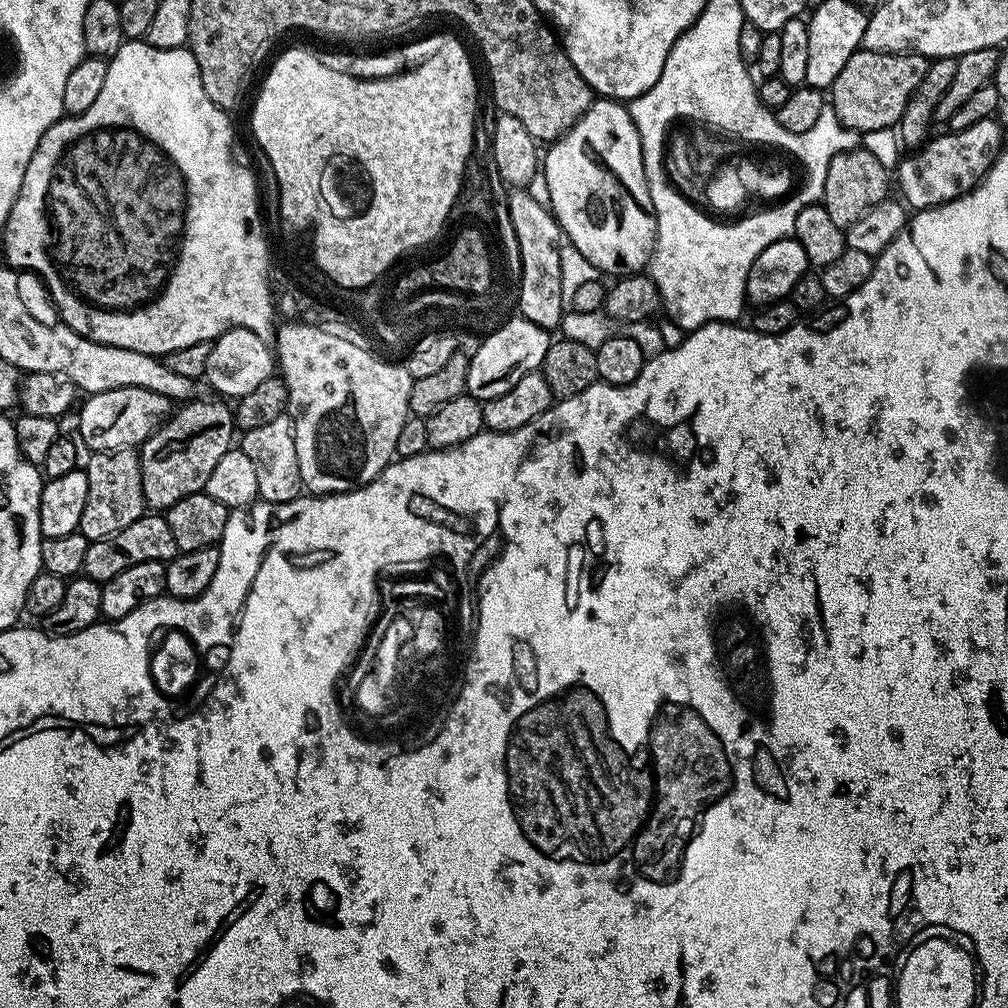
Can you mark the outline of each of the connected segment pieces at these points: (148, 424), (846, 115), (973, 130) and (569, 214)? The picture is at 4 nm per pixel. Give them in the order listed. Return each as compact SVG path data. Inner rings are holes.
M119 388L93 392L80 408L78 440L92 452L107 452L109 448L136 448L144 443L170 415L170 401L154 390ZM84 443L84 444L83 444Z
M857 50L850 62L842 66L842 74L834 78L830 106L840 123L857 134L899 125L914 90L918 90L918 82L926 78L929 63L929 57L918 56L915 52Z
M996 118L983 120L966 126L966 130L948 130L945 136L933 135L915 154L905 155L894 169L894 184L900 187L903 203L912 210L933 208L964 196L976 187L1006 144L998 121Z
M596 98L586 110L582 119L574 125L568 132L558 140L551 141L549 152L545 151L542 156L542 180L548 187L548 200L550 211L556 217L557 224L560 225L561 233L593 264L596 268L601 268L604 272L609 272L612 278L623 278L633 274L640 274L648 267L648 260L652 256L652 251L656 245L656 211L650 202L650 190L648 189L648 179L644 173L644 159L642 158L642 142L636 129L636 124L630 118L627 107L621 101L611 98Z

